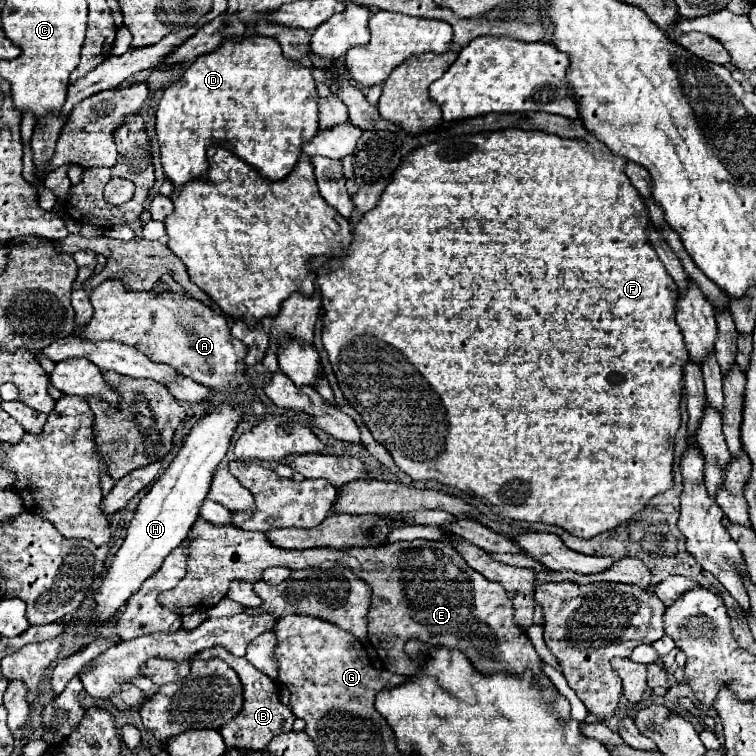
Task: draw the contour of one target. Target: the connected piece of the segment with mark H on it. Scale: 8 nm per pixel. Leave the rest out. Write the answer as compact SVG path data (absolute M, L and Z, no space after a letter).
M218 406L216 410L200 418L198 424L186 436L184 446L170 462L166 472L154 482L148 494L140 500L134 518L128 524L124 544L116 552L102 586L94 594L94 600L98 604L94 618L98 622L106 622L110 616L114 616L118 608L126 604L128 598L142 586L142 582L162 566L164 558L188 536L192 524L198 520L200 504L204 502L210 490L212 476L228 452L232 432L238 426L240 416L242 410L230 406Z

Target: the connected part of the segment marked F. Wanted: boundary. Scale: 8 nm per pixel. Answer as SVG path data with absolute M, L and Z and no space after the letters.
M510 128L490 132L490 134L472 134L472 136L454 136L444 138L440 142L430 142L418 150L414 150L404 164L398 168L398 172L392 178L392 184L382 192L380 202L374 210L366 212L362 220L354 228L354 240L350 246L350 252L342 260L328 260L320 266L316 276L316 284L324 296L324 332L322 342L330 356L330 364L334 368L334 374L338 378L338 384L348 398L348 402L354 406L354 410L364 418L368 430L372 436L384 444L384 448L392 454L396 466L404 470L412 480L438 480L444 486L454 486L462 492L476 494L484 498L484 502L490 506L494 514L500 514L504 518L512 520L526 520L526 522L544 522L564 528L566 532L582 538L592 538L600 532L612 530L618 524L632 518L636 512L640 512L650 498L656 494L672 488L672 462L674 462L674 438L680 428L680 398L682 398L682 378L684 378L684 364L690 360L688 350L682 340L682 332L674 320L676 316L676 300L678 300L678 288L674 280L668 276L664 264L658 260L656 250L652 248L648 240L648 212L646 206L636 192L636 188L630 184L624 168L628 160L622 156L614 156L604 144L600 144L594 136L588 140L566 140L560 136L552 136L546 132L526 132L520 128Z

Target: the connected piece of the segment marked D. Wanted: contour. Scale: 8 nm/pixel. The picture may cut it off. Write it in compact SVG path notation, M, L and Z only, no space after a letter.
M250 36L242 42L224 42L214 52L200 56L184 76L166 88L156 110L156 132L160 142L162 170L174 184L186 184L208 172L208 146L218 144L250 164L268 182L284 180L302 154L302 146L318 132L318 92L312 72L294 60L282 56L274 38Z

